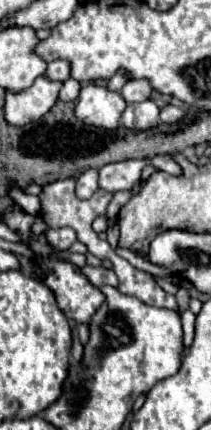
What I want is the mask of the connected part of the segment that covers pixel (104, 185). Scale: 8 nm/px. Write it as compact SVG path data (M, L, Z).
M154 158L106 164L100 168L100 188L108 192L130 190L140 180L140 174L146 166L154 166Z

